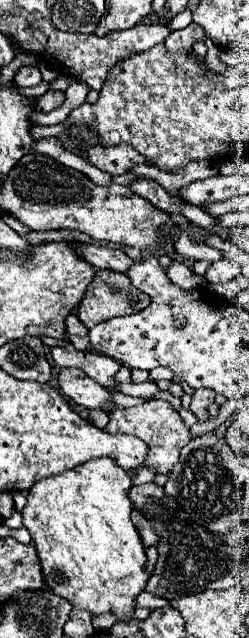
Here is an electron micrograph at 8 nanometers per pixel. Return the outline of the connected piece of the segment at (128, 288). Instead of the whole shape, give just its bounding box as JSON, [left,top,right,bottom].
[78,269,150,329]

